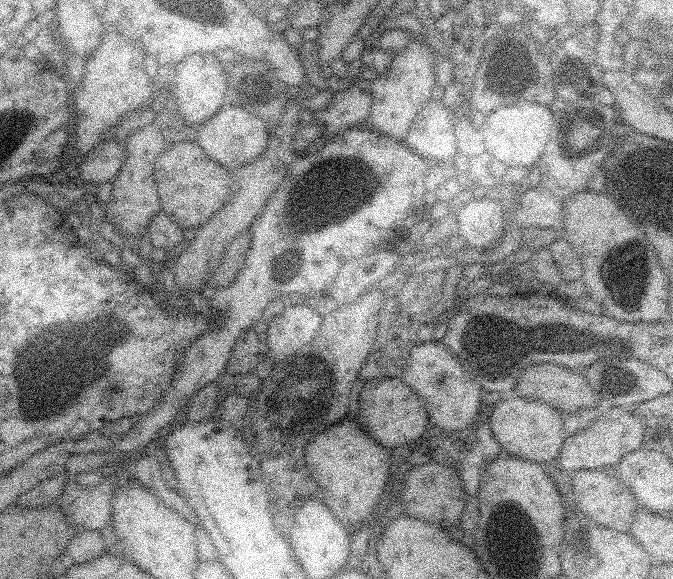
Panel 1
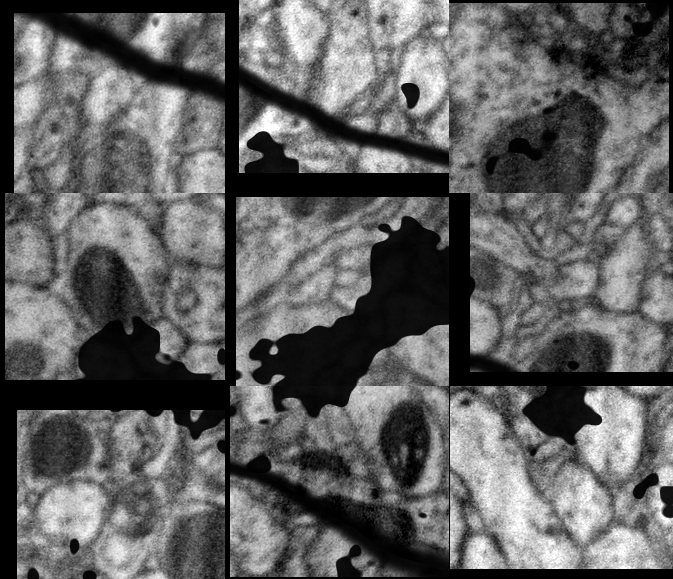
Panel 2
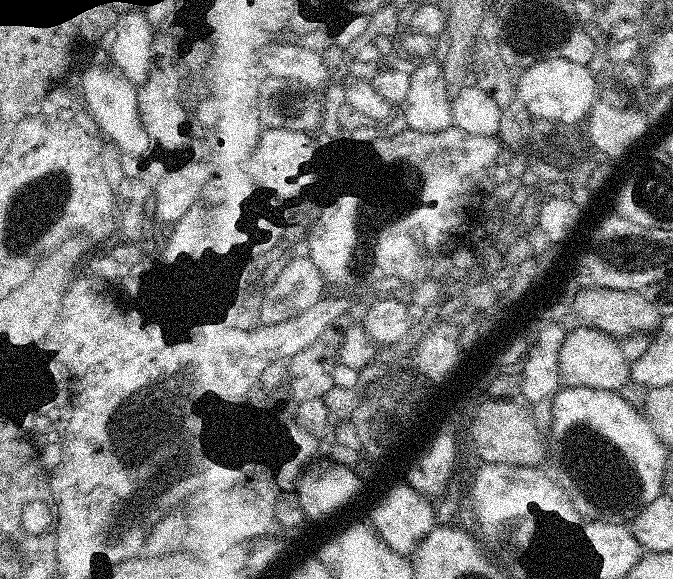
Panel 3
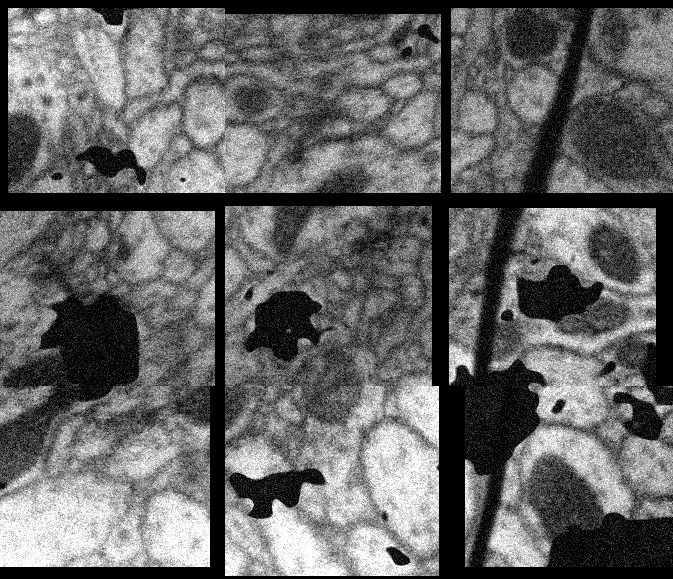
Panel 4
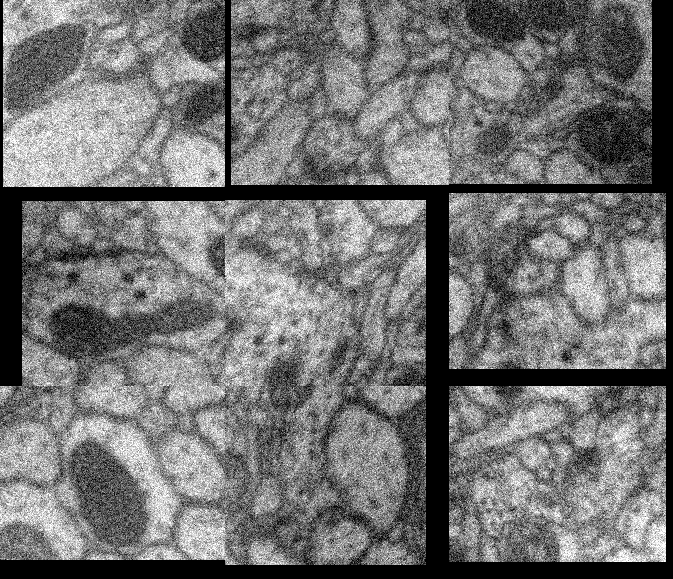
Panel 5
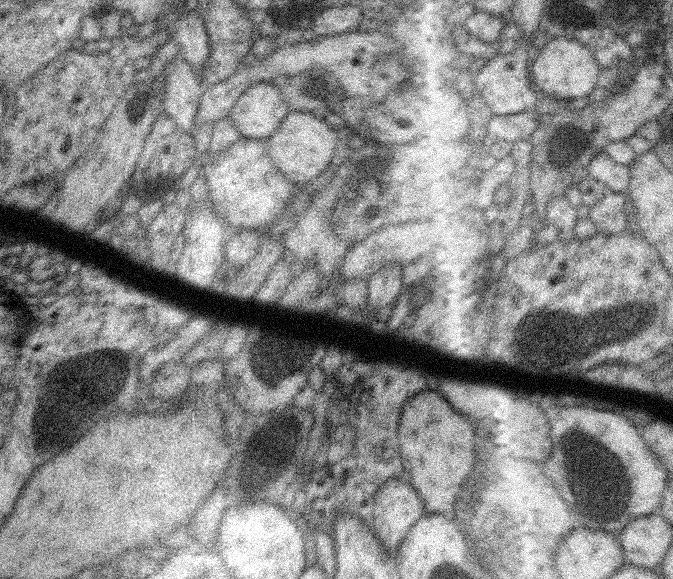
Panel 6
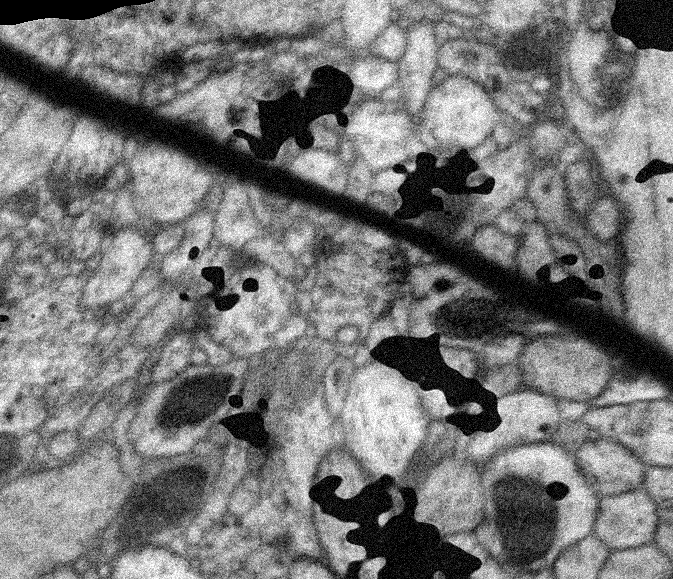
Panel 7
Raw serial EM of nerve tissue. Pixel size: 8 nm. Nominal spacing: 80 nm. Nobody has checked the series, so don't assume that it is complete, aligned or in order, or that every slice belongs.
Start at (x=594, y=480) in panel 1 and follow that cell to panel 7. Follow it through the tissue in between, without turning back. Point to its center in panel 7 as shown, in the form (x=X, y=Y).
(x=615, y=472)

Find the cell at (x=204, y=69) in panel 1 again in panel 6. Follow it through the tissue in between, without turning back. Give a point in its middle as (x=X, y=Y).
(x=258, y=112)

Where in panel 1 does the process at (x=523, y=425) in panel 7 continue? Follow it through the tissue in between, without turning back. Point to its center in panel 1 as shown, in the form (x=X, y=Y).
(x=527, y=429)

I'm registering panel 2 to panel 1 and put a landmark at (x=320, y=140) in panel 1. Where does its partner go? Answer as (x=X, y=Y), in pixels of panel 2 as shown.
(x=548, y=319)

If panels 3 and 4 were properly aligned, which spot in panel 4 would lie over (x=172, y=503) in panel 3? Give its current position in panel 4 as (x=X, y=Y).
(x=55, y=435)

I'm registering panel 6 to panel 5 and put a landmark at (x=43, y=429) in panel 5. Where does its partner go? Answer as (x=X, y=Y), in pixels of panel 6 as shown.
(x=528, y=408)

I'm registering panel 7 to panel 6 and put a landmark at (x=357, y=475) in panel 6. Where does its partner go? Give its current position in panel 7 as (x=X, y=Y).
(x=264, y=534)

